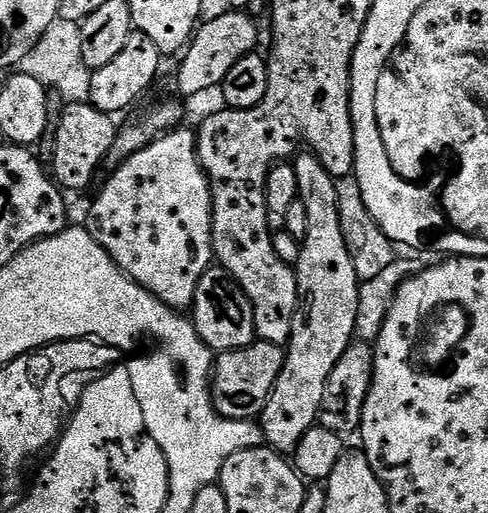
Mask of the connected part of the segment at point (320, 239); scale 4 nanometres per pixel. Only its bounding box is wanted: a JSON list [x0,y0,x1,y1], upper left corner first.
[261,153,360,456]

